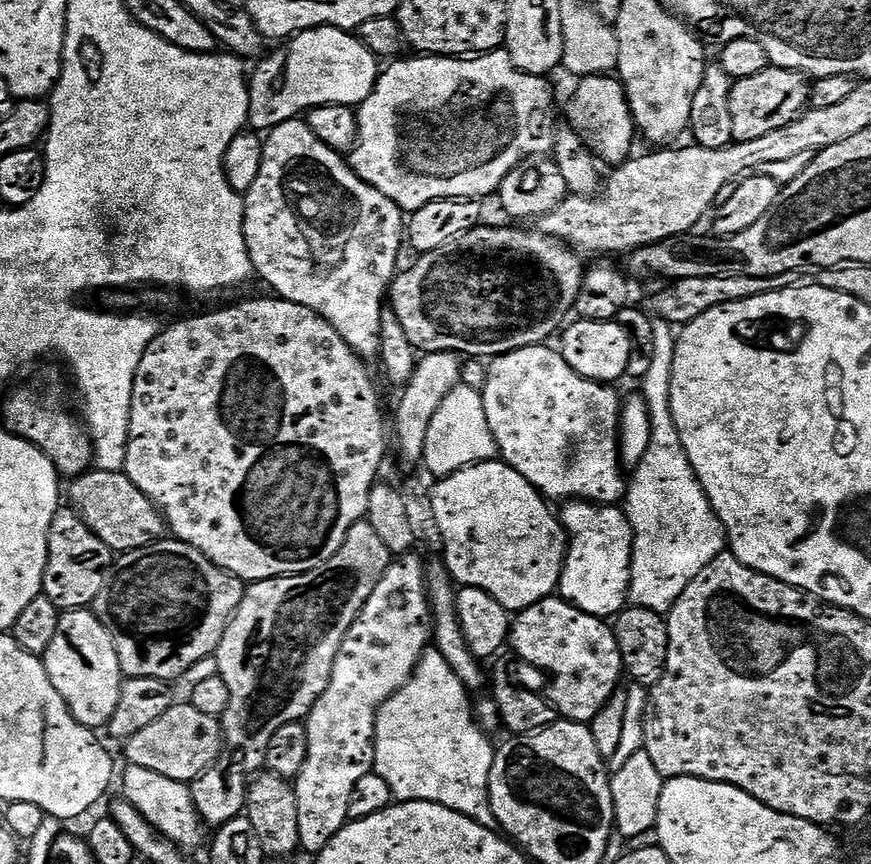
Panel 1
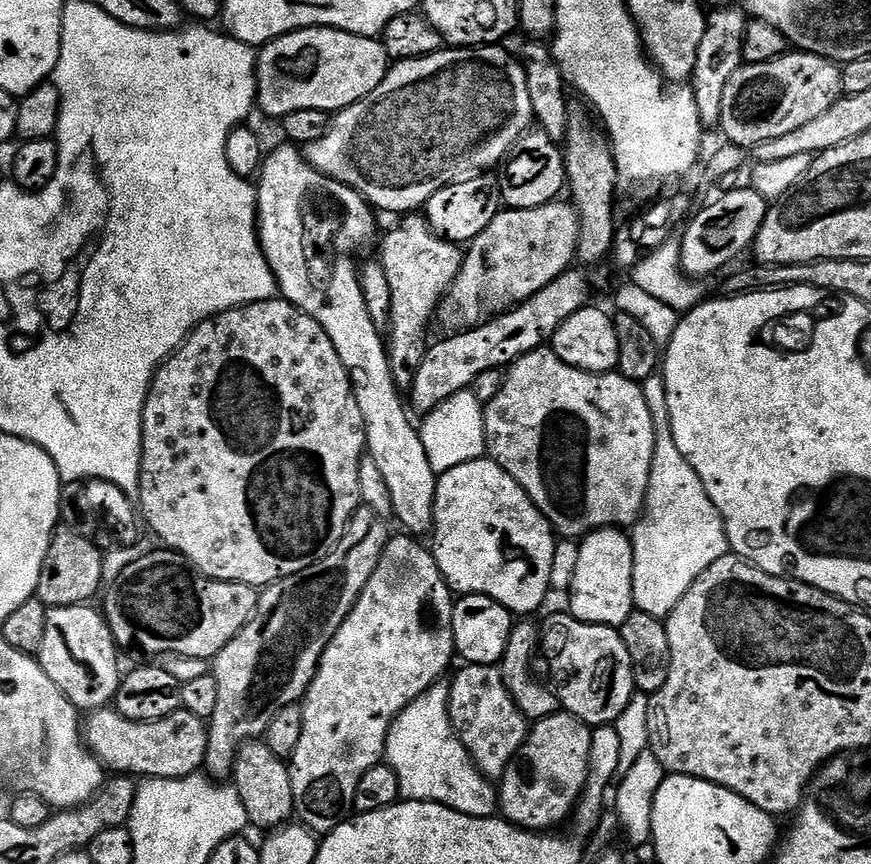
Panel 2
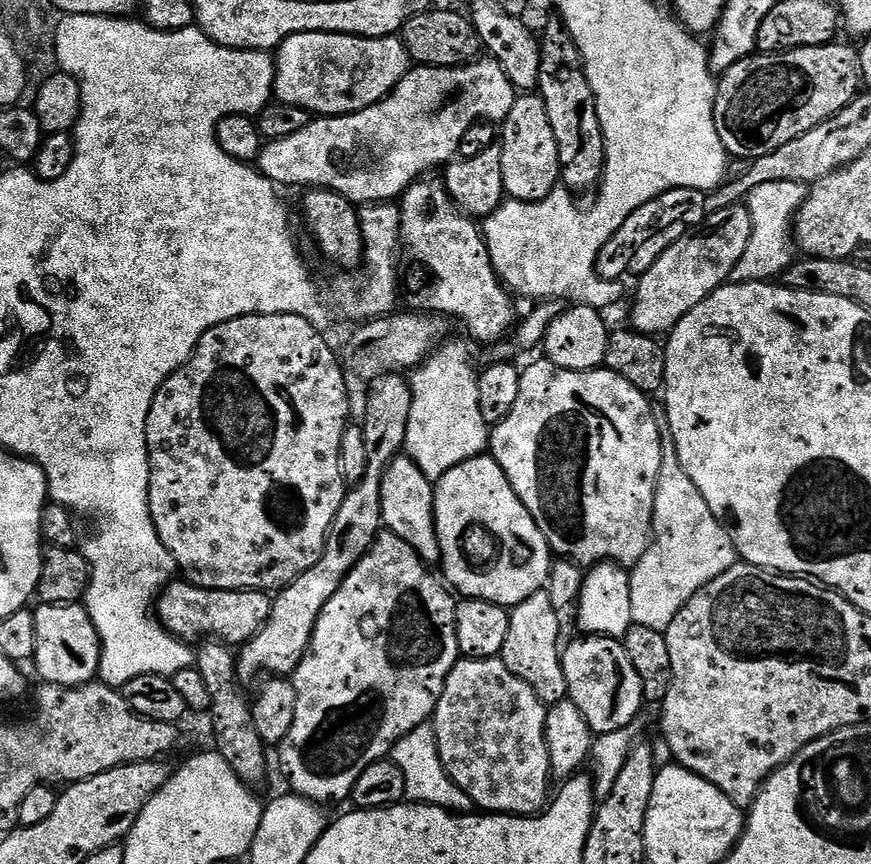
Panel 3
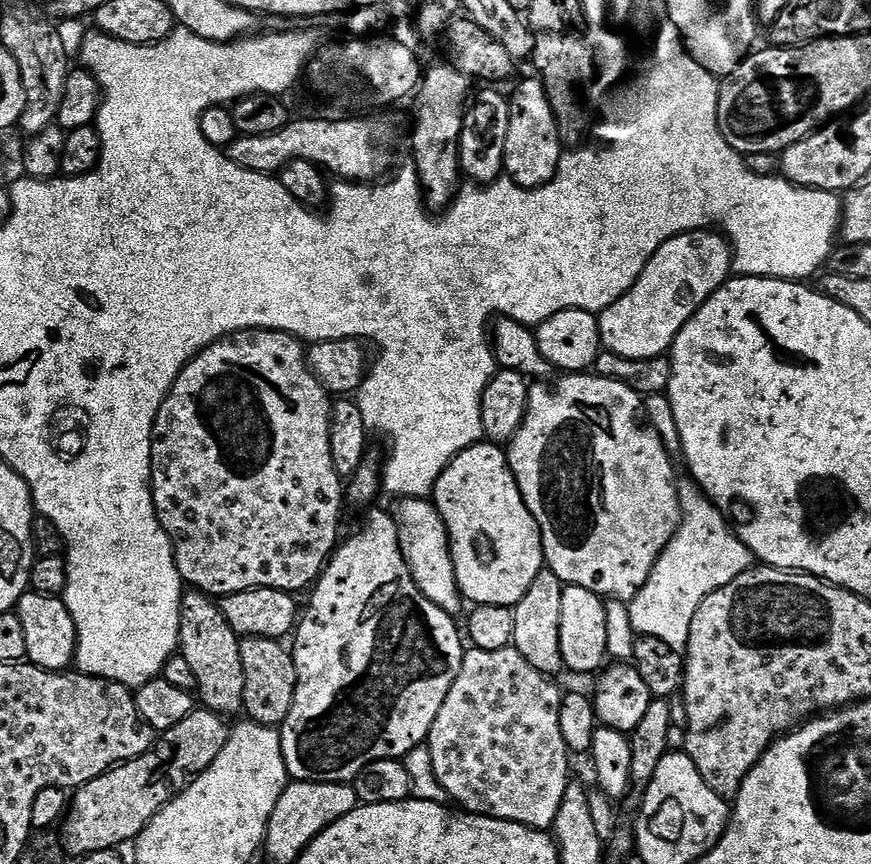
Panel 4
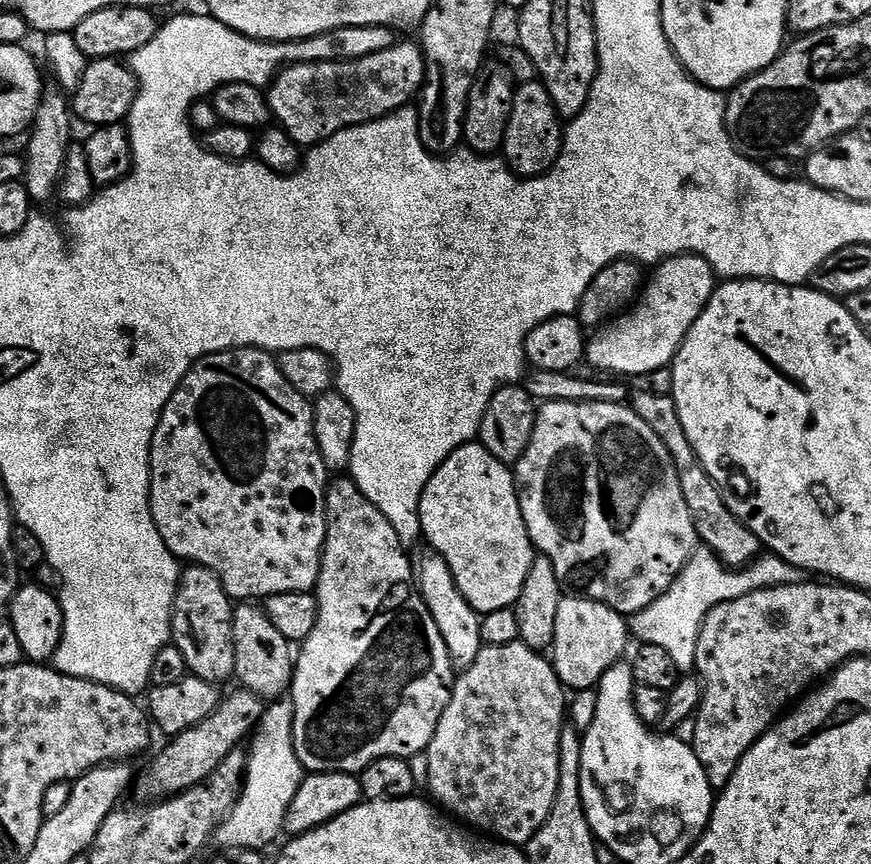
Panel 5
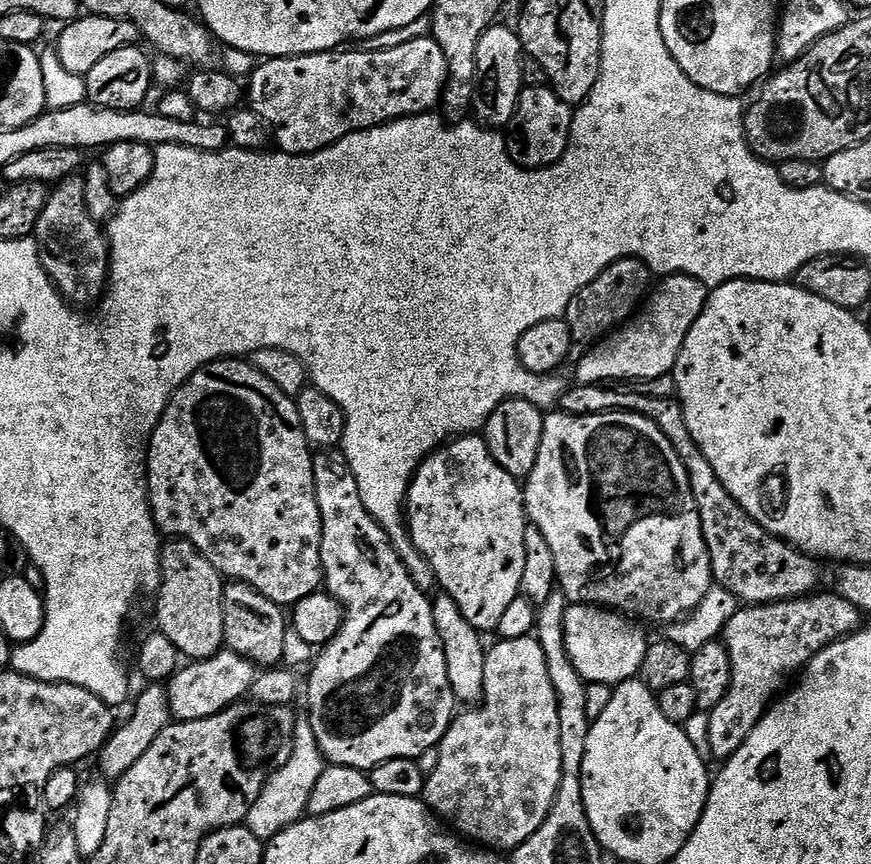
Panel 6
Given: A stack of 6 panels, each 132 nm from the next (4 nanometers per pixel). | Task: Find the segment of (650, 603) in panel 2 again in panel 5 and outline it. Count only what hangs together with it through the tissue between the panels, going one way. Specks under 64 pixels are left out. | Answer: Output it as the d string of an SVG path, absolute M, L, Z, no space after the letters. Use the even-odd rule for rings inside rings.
M701 547L699 550L693 552L686 567L680 571L678 578L670 586L670 590L666 590L666 594L662 594L662 598L658 598L650 606L646 606L646 610L642 610L630 617L630 632L635 639L637 636L637 641L640 644L659 646L660 649L666 650L666 654L670 654L670 658L674 658L674 666L677 670L682 674L688 674L696 666L696 651L698 650L700 627L706 618L706 614L710 614L710 610L714 610L714 606L718 606L722 602L730 602L734 598L742 598L754 590L773 588L774 586L803 584L805 580L806 573L798 566L786 562L781 556L761 554L752 561L750 566L733 570L727 568L708 548Z

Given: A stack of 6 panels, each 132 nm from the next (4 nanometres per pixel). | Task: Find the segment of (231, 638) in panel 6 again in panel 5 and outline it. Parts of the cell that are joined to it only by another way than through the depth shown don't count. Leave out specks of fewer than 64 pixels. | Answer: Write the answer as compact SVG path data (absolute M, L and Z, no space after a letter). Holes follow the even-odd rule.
M240 602L232 609L232 633L234 634L235 679L245 692L253 692L265 702L275 702L292 686L294 644L275 628L268 613L256 602Z

